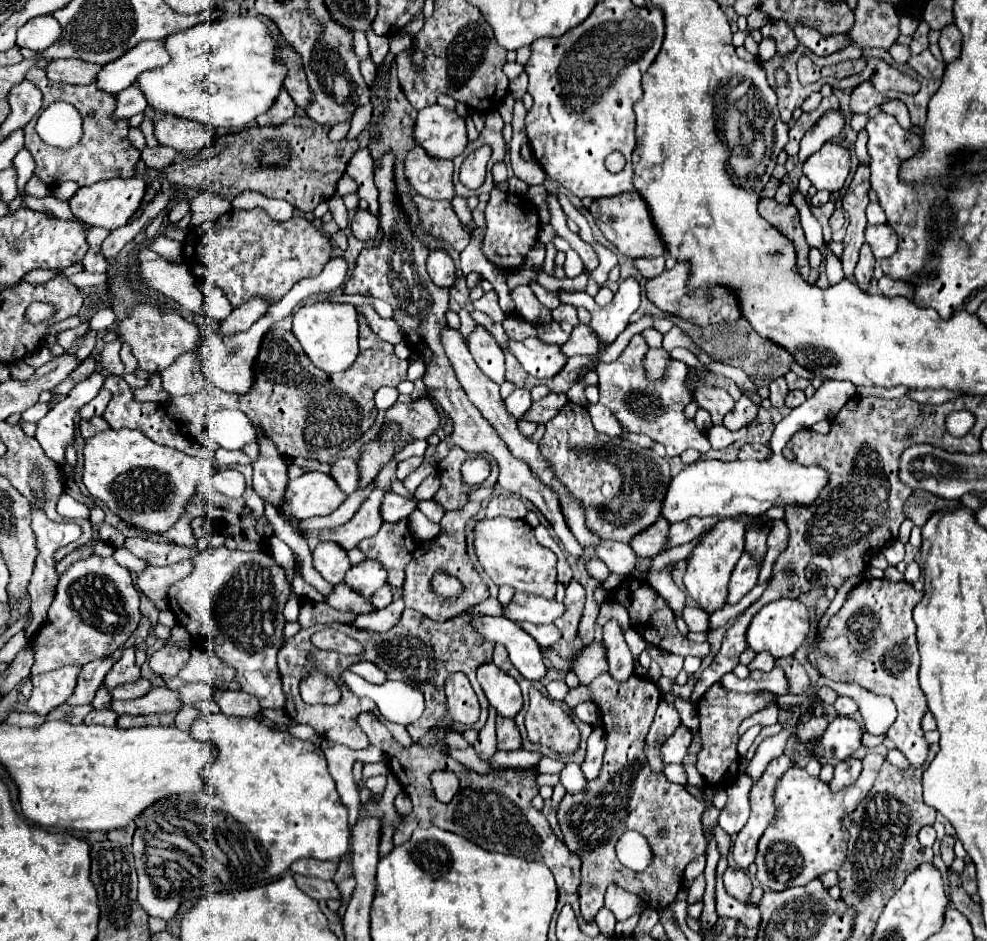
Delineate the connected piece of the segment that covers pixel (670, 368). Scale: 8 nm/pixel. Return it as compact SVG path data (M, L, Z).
M635 335L625 351L613 363L599 363L599 403L605 405L625 429L633 433L649 435L653 441L665 445L667 457L677 457L685 449L697 449L699 453L707 453L711 449L707 435L703 435L693 421L685 417L685 407L691 403L691 393L685 387L687 365L671 359L665 367L665 375L659 381L649 381L645 377L645 369L641 371L641 353L643 359L649 351L643 335Z

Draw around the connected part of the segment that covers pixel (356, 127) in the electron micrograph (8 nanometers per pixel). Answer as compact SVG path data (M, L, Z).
M369 103L358 107L357 110L358 111L356 111L352 117L351 127L346 136L347 139L357 138L358 135L366 128L372 117L373 105L372 103Z

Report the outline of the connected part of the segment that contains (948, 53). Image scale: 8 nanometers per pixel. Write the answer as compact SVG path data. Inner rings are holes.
M955 25L941 31L939 47L941 47L945 63L951 63L951 61L959 59L959 55L961 55L961 33L959 33L959 29Z

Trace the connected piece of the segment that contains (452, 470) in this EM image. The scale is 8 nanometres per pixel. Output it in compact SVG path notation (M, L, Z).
M454 446L447 457L437 465L437 473L441 477L441 487L435 495L435 501L439 501L447 511L457 511L467 503L469 491L477 487L471 487L461 482L461 465L471 454L460 447Z

